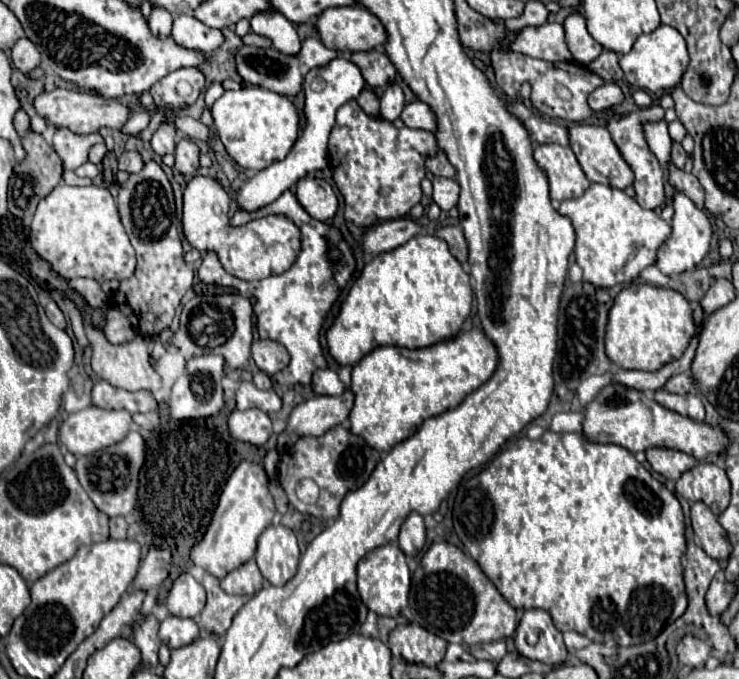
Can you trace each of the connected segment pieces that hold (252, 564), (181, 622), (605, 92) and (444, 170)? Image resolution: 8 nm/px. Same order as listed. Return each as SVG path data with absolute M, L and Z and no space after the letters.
M250 559L232 573L228 573L224 579L220 579L220 587L226 593L234 593L234 595L254 595L256 591L262 589L262 581L264 579L256 561Z
M168 615L168 617L160 623L160 639L162 639L170 649L184 647L184 645L192 643L198 635L200 635L200 629L198 629L196 621L194 621L194 619L188 619L188 617Z
M604 83L602 87L594 89L588 95L588 105L592 111L602 111L602 109L622 103L622 99L624 99L624 95L616 83Z
M438 147L436 155L426 157L426 169L436 177L450 177L450 179L456 177L456 169L452 167L452 163L448 161L446 153L440 147Z

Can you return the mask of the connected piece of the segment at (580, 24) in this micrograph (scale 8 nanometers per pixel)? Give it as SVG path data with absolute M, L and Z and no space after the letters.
M572 11L564 21L564 29L566 29L568 49L576 61L590 65L602 53L602 45L594 41L592 35L588 33L586 19L582 13Z

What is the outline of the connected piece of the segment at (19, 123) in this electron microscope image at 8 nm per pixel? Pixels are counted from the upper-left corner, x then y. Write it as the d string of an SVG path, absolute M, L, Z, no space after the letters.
M18 109L16 117L14 117L14 127L18 131L18 135L22 137L22 147L26 151L26 159L16 163L14 173L10 177L10 187L8 187L8 211L14 217L20 219L30 219L36 211L36 205L42 197L46 197L48 193L52 193L52 189L56 185L60 185L62 181L62 173L64 173L64 165L60 161L60 157L56 155L56 151L36 133L30 133L30 119L28 115Z

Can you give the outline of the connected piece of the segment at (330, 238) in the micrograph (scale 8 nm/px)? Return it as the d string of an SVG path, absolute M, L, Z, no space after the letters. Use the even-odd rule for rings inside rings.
M285 191L278 201L274 201L272 205L264 207L264 211L258 211L254 215L246 215L244 219L260 219L260 217L268 217L268 215L284 215L288 219L294 221L294 225L301 232L301 249L294 261L294 265L280 273L280 275L272 275L268 279L262 281L242 281L230 273L226 273L226 269L222 267L218 255L214 251L204 251L202 253L202 265L198 269L198 277L204 283L216 283L216 285L226 285L226 287L234 287L238 289L240 295L248 297L252 301L254 313L256 313L256 329L260 339L272 339L282 343L288 353L290 353L290 365L274 375L274 381L286 387L292 385L306 385L312 381L312 373L316 369L326 367L326 359L322 355L320 349L320 341L318 341L318 333L320 327L324 323L326 313L330 311L332 303L338 297L338 291L348 283L348 249L346 245L342 245L338 233L312 219L302 205L298 203L293 191ZM338 249L340 251L340 259L342 265L334 265L340 259L332 259L330 251Z

